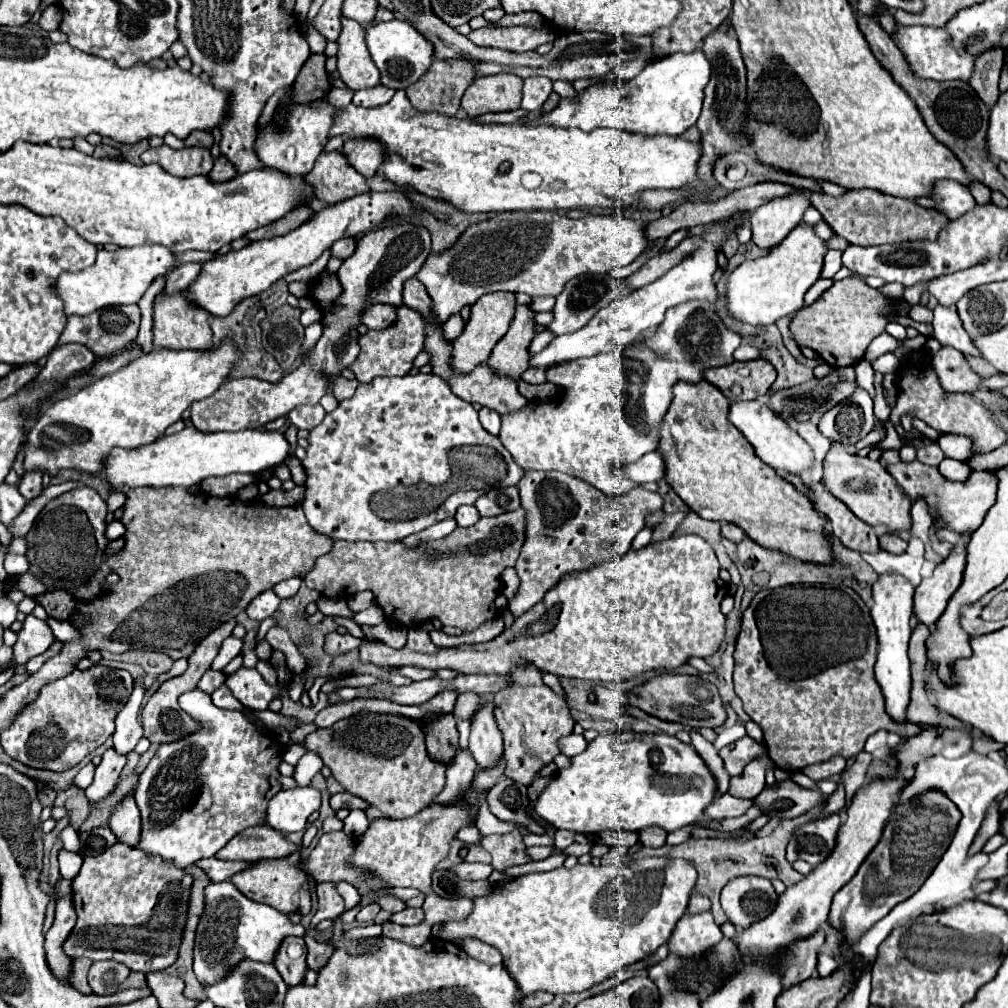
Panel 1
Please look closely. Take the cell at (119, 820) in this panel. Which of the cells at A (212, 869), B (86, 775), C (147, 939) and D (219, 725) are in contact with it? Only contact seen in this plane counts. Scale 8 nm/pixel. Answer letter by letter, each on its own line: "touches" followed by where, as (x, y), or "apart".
A: apart
B: apart
C: touches (125, 843)
D: touches (139, 816)

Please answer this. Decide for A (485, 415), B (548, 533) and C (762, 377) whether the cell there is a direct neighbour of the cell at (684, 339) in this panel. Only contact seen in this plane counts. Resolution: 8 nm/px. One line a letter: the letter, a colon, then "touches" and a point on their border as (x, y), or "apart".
A: touches (500, 424)
B: touches (584, 481)
C: touches (714, 366)

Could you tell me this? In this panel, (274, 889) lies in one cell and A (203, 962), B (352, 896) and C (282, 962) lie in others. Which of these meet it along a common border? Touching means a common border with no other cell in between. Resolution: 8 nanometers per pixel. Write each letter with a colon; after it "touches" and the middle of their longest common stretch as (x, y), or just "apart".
A: touches (256, 900)
B: apart
C: apart

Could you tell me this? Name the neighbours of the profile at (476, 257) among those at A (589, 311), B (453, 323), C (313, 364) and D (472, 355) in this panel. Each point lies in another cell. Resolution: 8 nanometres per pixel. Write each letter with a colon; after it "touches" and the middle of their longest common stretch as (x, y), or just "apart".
A: touches (581, 275)
B: touches (451, 315)
C: touches (422, 266)
D: touches (493, 292)

